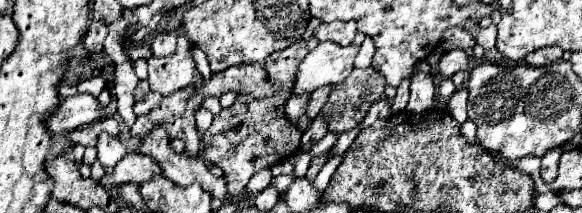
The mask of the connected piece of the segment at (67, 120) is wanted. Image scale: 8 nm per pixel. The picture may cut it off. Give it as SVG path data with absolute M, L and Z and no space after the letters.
M76 94L70 98L64 98L58 108L48 114L46 126L50 134L62 134L68 130L74 130L78 126L88 126L100 116L102 108L98 100L90 94Z

